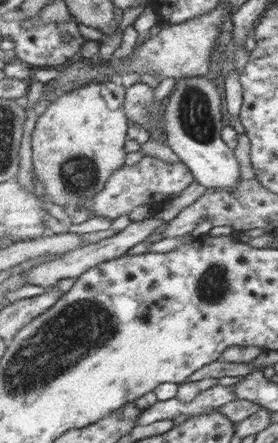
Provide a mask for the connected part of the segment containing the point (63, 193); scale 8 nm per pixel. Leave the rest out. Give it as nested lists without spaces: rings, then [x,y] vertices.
[[[118,80],[89,83],[52,101],[36,121],[32,133],[33,172],[44,186],[46,197],[55,205],[60,205],[69,215],[78,210],[81,203],[94,199],[96,194],[104,190],[112,173],[120,170],[126,163],[124,145],[126,139],[129,139],[128,123],[139,123],[128,117],[126,101],[130,87],[132,85],[124,88]]]

